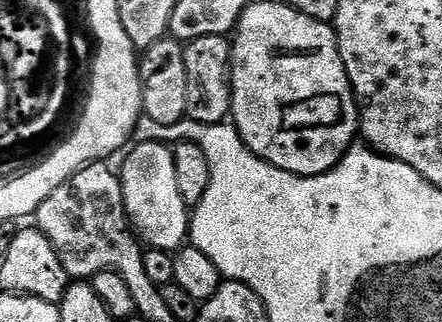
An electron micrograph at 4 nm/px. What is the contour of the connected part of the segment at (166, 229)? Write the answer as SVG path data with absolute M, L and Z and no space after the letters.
M138 146L122 162L120 169L126 215L137 237L151 250L177 252L182 249L190 232L191 215L178 186L162 174L154 174L150 167L150 154Z

